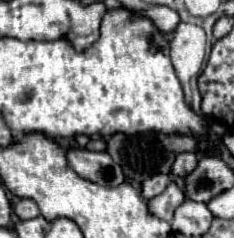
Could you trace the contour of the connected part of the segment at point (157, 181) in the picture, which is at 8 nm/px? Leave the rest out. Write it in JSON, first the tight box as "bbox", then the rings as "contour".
{"bbox":[141,173,169,199],"contour":[[[157,173],[157,175],[153,175],[153,177],[149,177],[147,181],[141,183],[141,193],[143,193],[145,199],[151,199],[151,197],[163,193],[163,189],[165,189],[167,185],[169,185],[169,177]]]}

